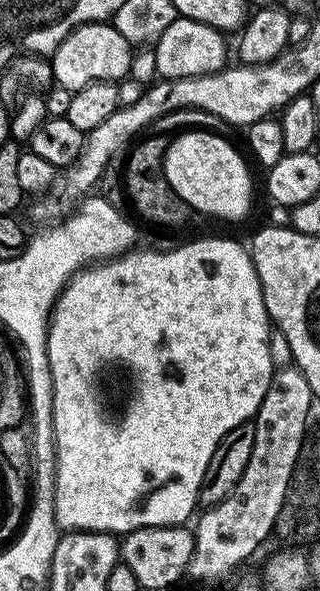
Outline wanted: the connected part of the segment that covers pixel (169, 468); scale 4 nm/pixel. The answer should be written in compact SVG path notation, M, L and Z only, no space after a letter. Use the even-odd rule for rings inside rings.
M192 239L169 251L140 250L133 249L117 258L77 271L56 299L52 318L48 321L52 428L56 446L54 513L56 526L65 532L127 533L143 527L178 527L187 524L197 510L202 477L206 473L206 465L210 465L210 457L214 457L214 449L218 449L222 437L226 437L230 429L249 422L255 416L272 380L274 368L270 361L270 333L274 327L264 304L260 278L245 244L243 247L232 239Z

